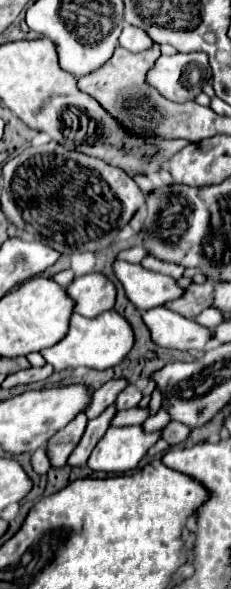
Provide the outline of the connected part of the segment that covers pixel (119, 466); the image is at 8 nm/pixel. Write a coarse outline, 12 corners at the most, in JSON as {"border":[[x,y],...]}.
{"border":[[142,426],[108,428],[88,468],[134,470],[160,432]]}

